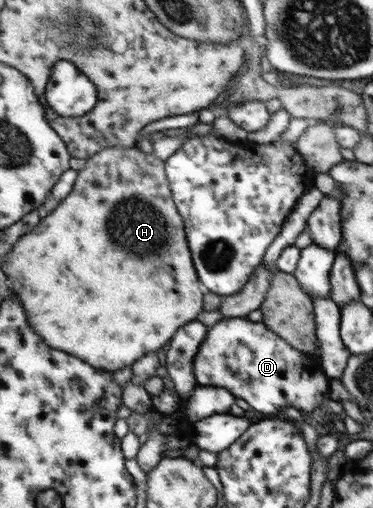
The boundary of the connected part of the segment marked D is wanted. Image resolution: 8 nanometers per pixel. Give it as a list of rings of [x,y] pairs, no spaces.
[[[222,317],[207,329],[194,355],[192,372],[198,385],[224,388],[256,412],[276,415],[286,407],[317,411],[328,394],[330,379],[311,354],[289,345],[260,321],[248,322],[245,317]]]

